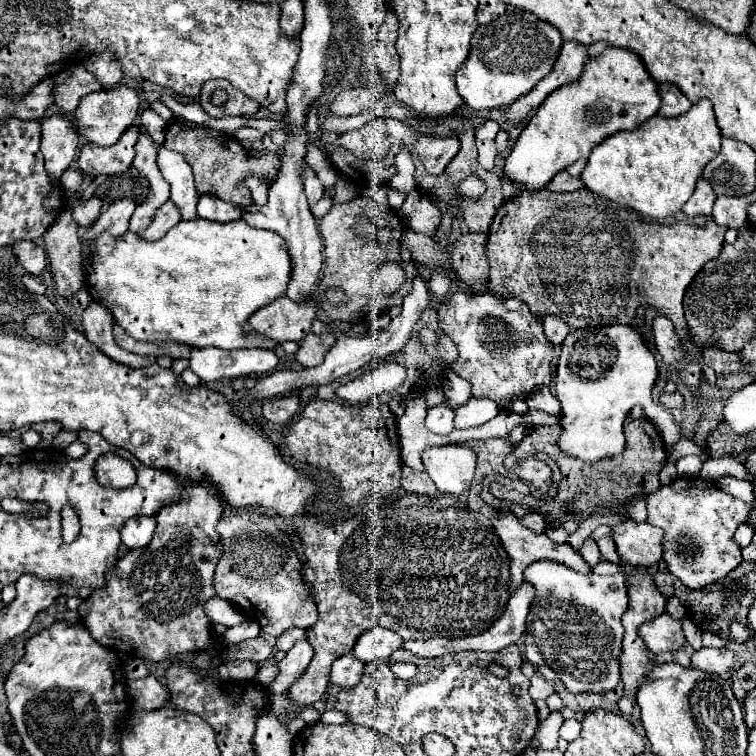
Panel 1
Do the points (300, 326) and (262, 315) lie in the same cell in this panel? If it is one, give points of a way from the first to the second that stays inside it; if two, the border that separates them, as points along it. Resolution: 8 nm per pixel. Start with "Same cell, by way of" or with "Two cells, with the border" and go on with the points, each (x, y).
Same cell, by way of (289, 330), (280, 325)

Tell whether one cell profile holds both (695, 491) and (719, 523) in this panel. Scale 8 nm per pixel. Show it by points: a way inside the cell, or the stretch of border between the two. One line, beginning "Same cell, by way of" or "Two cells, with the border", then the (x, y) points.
Same cell, by way of (710, 520)

